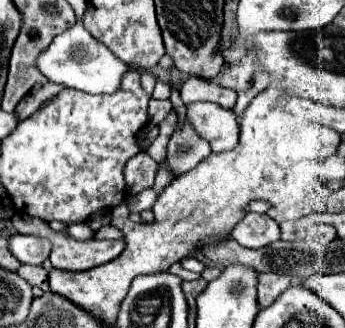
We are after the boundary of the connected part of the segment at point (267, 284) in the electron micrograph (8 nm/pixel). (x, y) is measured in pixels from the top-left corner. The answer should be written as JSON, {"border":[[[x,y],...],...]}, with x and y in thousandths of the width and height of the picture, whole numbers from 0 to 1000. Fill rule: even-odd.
{"border":[[[748,832],[748,936],[783,936],[800,905],[829,887],[846,869],[841,838],[812,838],[812,832]]]}

